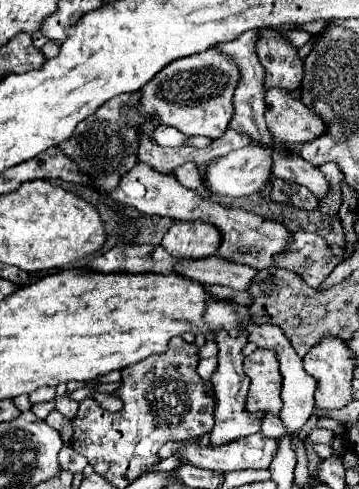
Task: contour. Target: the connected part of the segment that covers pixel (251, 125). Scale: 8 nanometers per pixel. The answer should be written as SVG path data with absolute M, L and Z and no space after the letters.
M249 30L247 34L241 34L239 38L235 38L235 42L223 42L223 46L215 46L215 50L223 52L225 56L229 56L237 70L239 70L239 84L235 88L233 94L233 106L235 106L235 114L231 118L231 126L233 130L239 130L239 134L251 138L251 144L255 146L271 146L273 144L273 136L267 130L265 124L265 70L255 54L255 42L259 38L259 30Z

